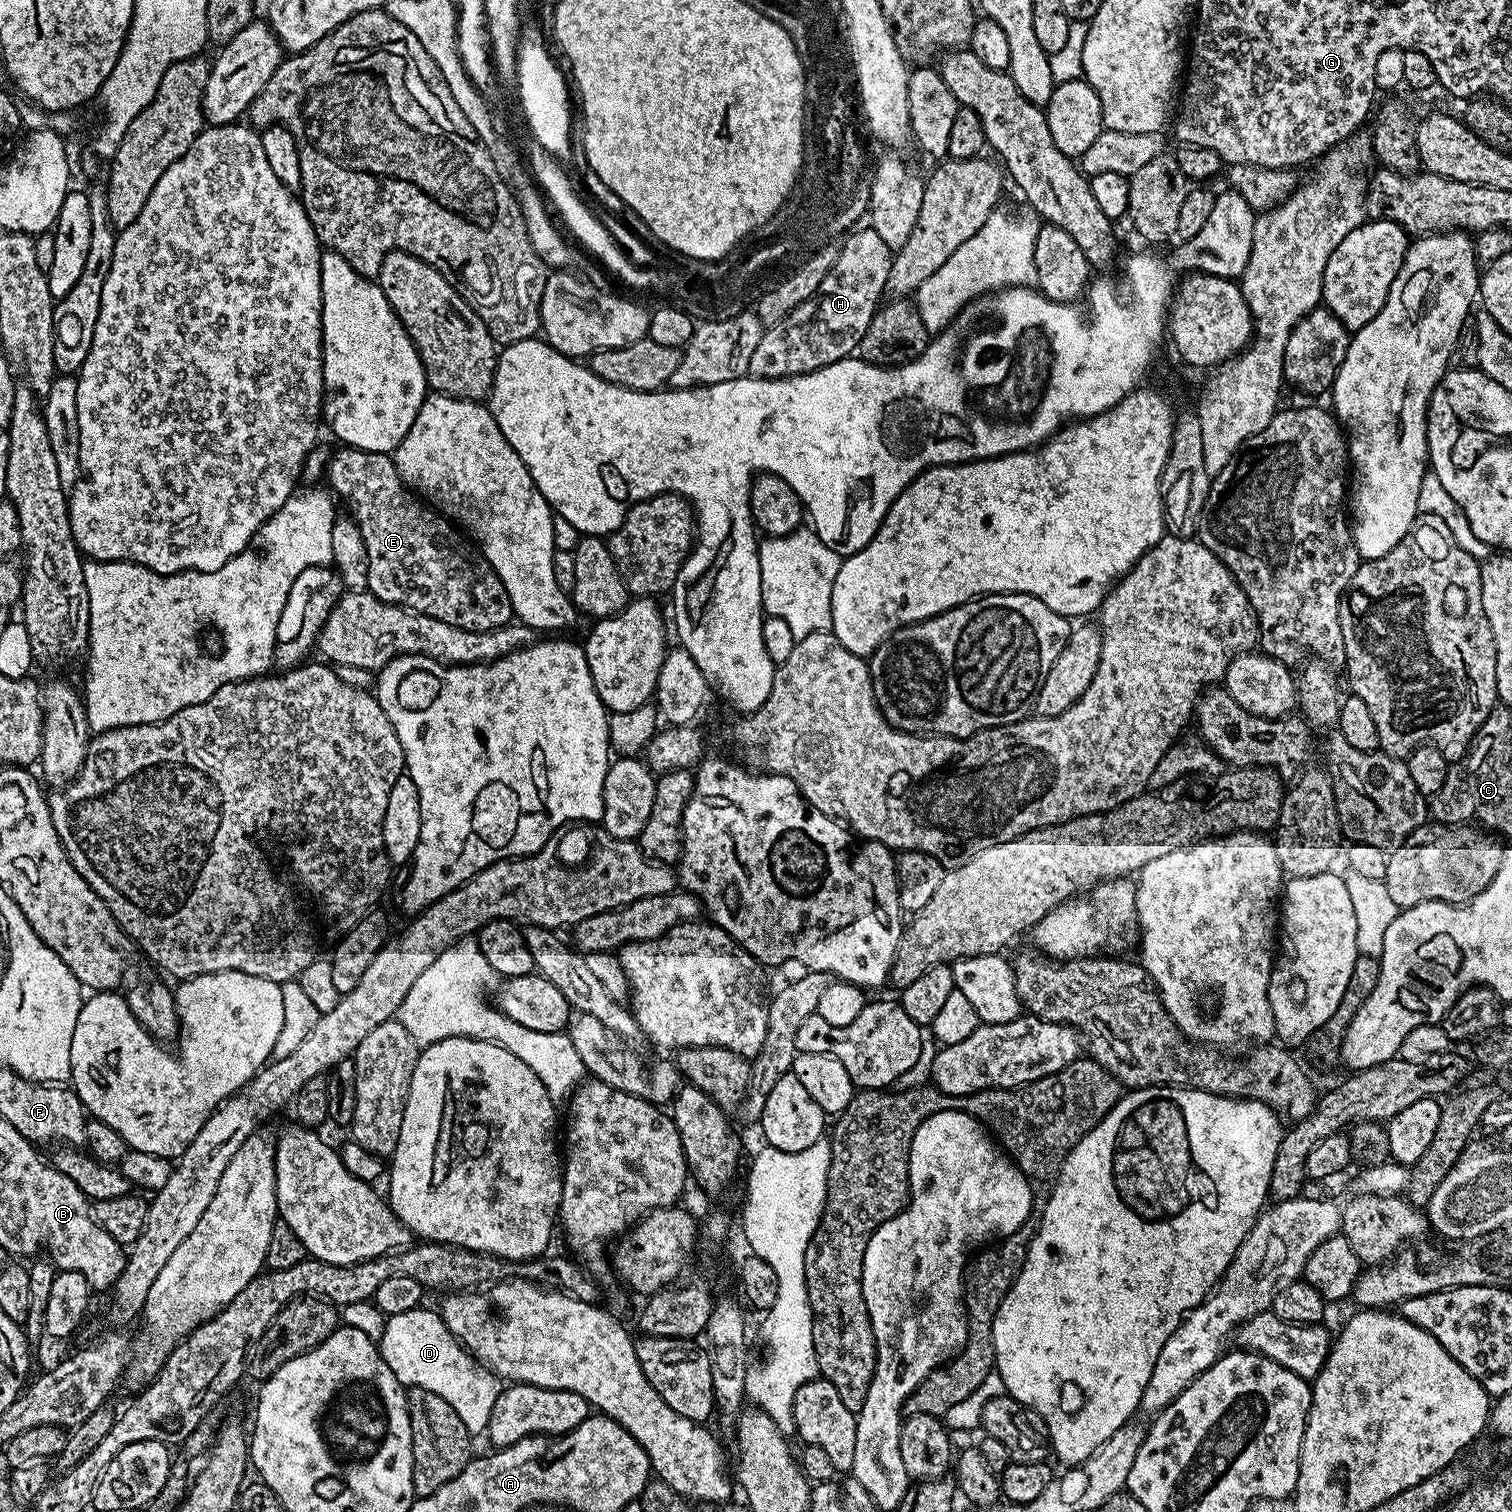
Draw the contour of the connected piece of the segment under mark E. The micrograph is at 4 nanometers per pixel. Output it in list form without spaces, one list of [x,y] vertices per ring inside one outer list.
[[[347,446],[339,450],[341,452],[331,453],[328,462],[327,487],[348,503],[352,511],[349,512],[351,519],[356,521],[362,542],[366,542],[366,554],[370,558],[367,591],[373,592],[387,604],[398,604],[402,608],[419,612],[421,616],[438,618],[450,626],[471,632],[489,632],[513,623],[510,594],[506,594],[502,578],[498,578],[479,547],[473,546],[457,531],[453,521],[410,491],[408,485],[402,482],[395,459],[389,453],[367,452]]]

